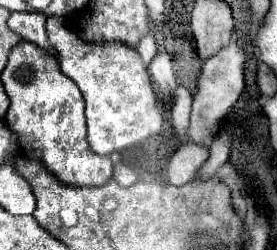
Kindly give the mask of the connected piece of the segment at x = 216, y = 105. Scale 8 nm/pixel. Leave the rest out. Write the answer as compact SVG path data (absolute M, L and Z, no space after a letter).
M238 28L232 34L232 40L228 46L224 46L220 52L216 52L214 56L210 56L204 66L202 66L202 74L198 80L198 92L194 96L194 112L190 116L190 124L186 130L186 142L204 142L210 144L212 142L212 126L226 118L226 114L232 110L232 106L236 104L236 100L240 98L246 82L244 82L244 64L248 60L248 54L244 50L246 44L246 34L240 32Z

